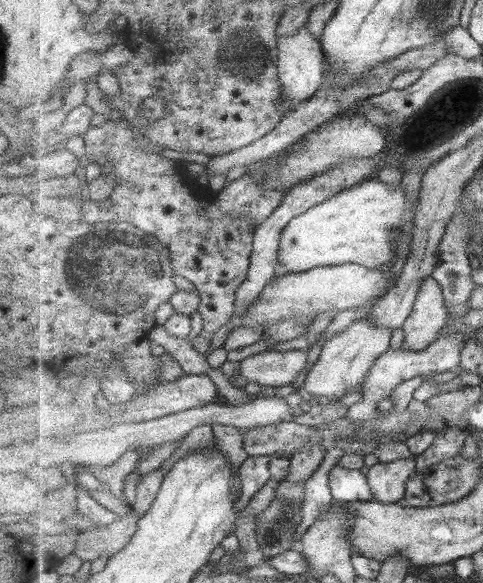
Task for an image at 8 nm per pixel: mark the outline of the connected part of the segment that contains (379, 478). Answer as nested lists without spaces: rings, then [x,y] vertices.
[[[416,457],[394,462],[378,463],[370,468],[369,481],[374,491],[374,500],[396,504],[406,498],[408,481],[418,468]]]

